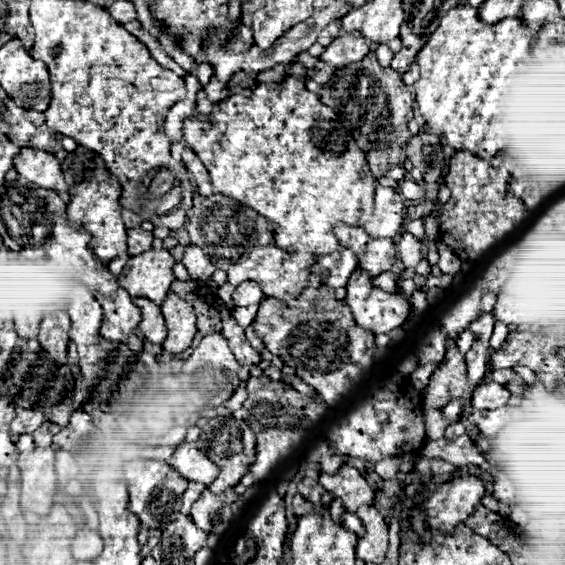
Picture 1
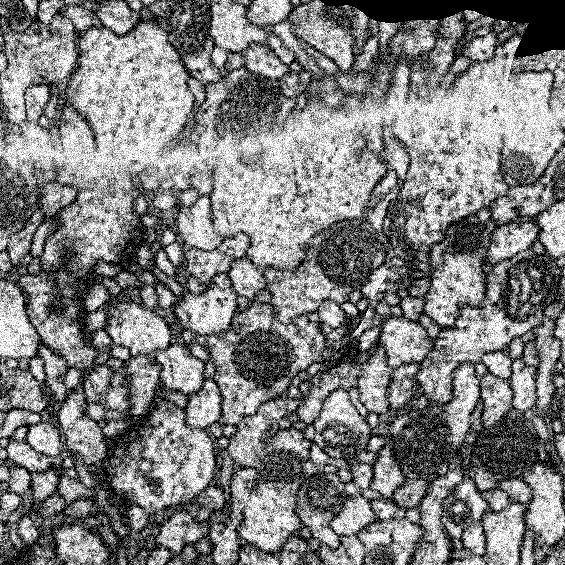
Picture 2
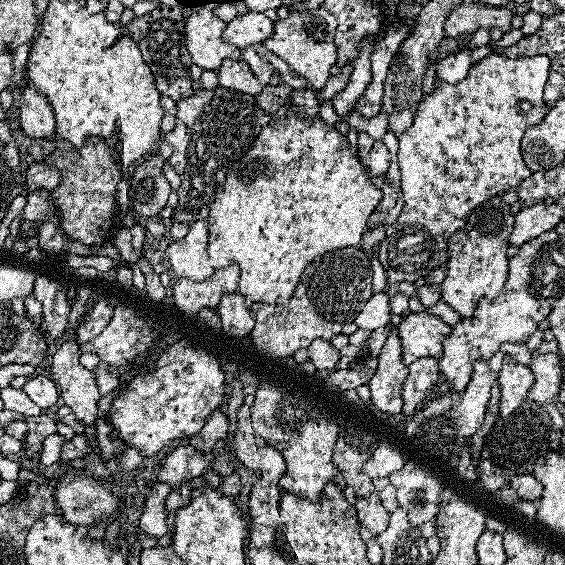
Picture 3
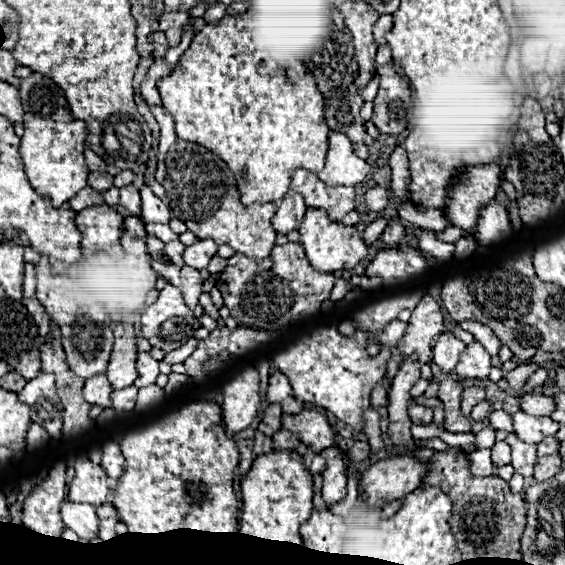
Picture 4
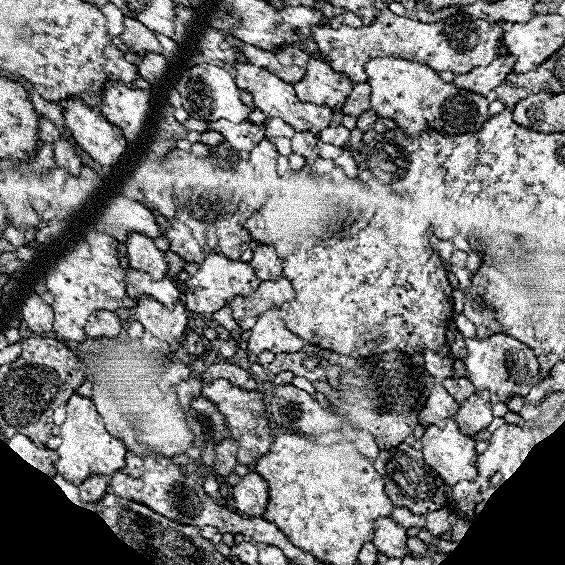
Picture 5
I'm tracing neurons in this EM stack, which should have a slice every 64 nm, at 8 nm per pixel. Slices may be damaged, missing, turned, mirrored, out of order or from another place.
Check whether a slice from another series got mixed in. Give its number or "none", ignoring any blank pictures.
none

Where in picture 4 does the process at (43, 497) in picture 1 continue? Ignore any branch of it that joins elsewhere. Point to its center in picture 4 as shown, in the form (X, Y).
(5, 419)

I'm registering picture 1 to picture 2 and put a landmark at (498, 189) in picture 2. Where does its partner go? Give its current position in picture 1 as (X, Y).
(54, 116)

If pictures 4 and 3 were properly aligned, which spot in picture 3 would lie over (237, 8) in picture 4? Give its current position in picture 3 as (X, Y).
(307, 108)

